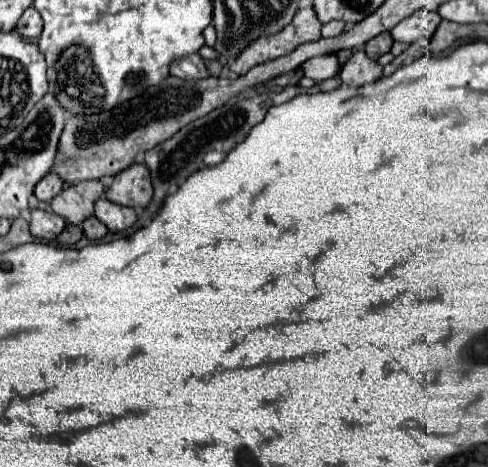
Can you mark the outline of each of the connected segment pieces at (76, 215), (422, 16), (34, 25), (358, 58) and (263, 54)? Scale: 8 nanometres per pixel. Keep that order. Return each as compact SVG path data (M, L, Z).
M83 181L63 189L53 201L51 209L71 225L81 225L93 215L93 203L103 195L103 185L93 181Z
M419 9L407 19L403 19L399 25L395 25L391 29L391 35L395 41L401 41L401 43L413 43L417 39L431 39L439 21L441 21L439 13Z
M29 7L29 9L21 15L21 19L19 19L19 23L17 23L17 31L19 31L25 39L35 41L35 39L41 35L41 29L43 29L43 19L41 19L41 15L37 13L35 7Z
M359 49L343 65L339 77L347 85L365 85L365 83L377 81L381 77L381 73L383 73L383 67L377 61L373 61L371 57L367 57L367 53L363 49Z
M303 7L295 13L293 21L281 29L275 35L269 37L259 37L255 41L251 41L229 65L229 69L237 75L245 75L251 67L265 63L269 59L277 59L281 55L287 55L291 51L295 51L295 47L309 43L309 41L317 41L321 39L321 21L315 13L315 9Z

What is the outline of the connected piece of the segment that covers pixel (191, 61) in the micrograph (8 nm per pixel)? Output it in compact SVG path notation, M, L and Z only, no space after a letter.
M197 53L191 57L183 57L183 59L175 61L175 65L171 65L171 73L179 79L185 79L185 81L199 81L199 79L209 77L205 61Z

